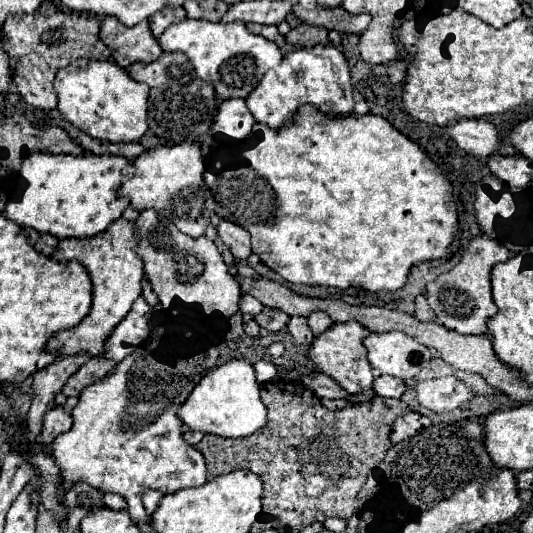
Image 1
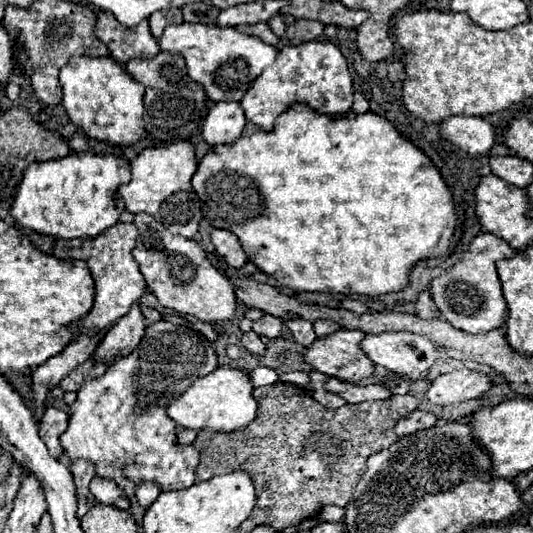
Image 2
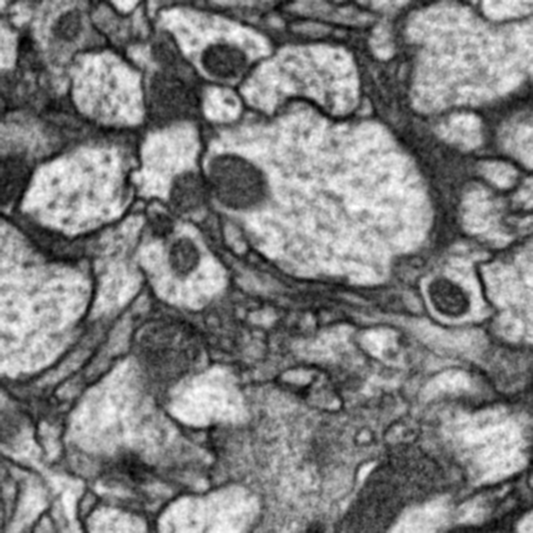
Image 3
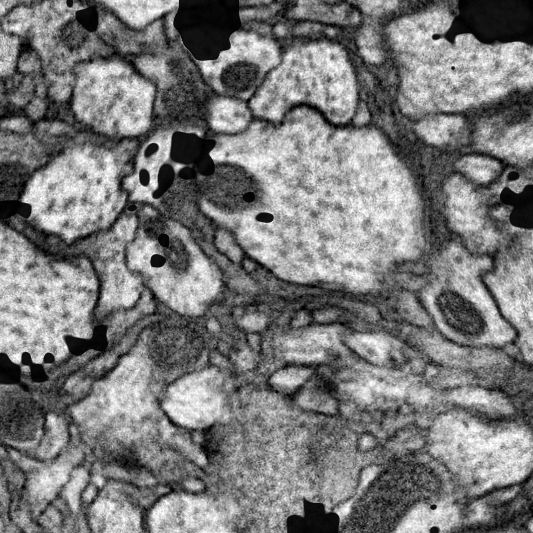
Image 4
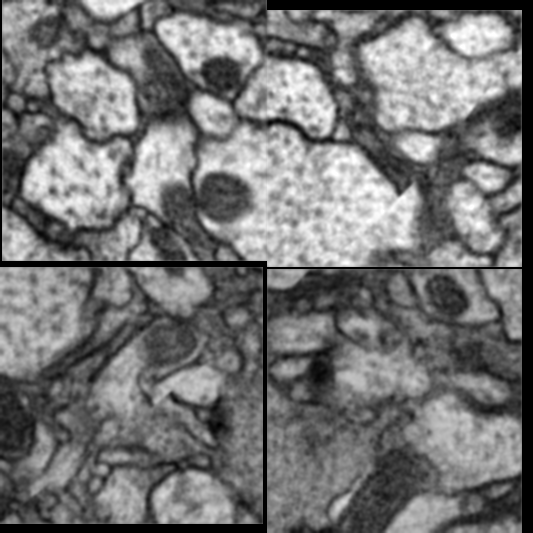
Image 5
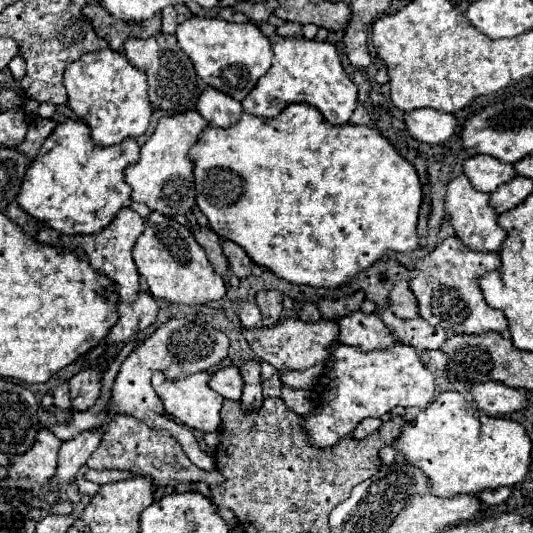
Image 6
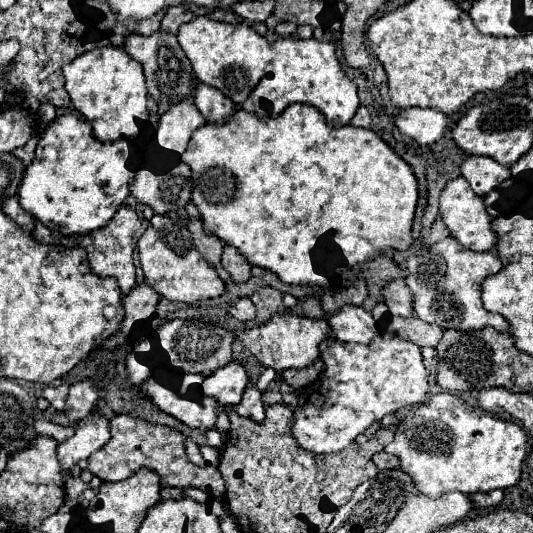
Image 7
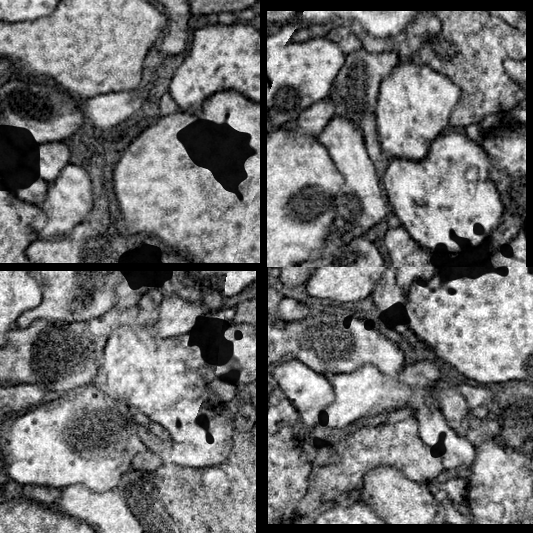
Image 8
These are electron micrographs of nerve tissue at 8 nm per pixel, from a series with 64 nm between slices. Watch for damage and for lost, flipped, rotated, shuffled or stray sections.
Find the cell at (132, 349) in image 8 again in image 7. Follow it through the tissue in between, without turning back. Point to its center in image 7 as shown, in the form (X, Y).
(360, 383)

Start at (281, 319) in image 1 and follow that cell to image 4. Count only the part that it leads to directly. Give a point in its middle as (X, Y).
(252, 322)

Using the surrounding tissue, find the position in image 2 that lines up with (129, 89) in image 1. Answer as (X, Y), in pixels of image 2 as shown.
(127, 89)

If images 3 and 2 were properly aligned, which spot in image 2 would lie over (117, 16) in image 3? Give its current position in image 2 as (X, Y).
(119, 27)

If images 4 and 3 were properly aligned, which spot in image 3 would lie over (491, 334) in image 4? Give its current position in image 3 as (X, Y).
(471, 313)

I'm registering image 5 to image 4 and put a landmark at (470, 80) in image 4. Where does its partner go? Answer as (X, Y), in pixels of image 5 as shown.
(449, 97)

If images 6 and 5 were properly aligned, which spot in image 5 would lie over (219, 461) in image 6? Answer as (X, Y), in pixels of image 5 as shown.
(221, 438)

